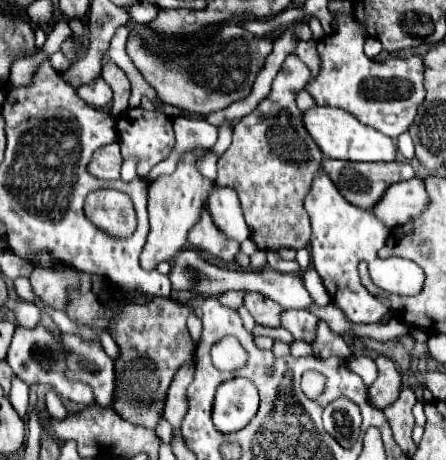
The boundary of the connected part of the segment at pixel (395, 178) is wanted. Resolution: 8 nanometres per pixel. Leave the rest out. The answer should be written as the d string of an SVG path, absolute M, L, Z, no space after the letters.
M326 158L322 162L322 168L328 174L328 178L332 178L334 186L340 190L340 194L350 204L364 208L364 210L372 210L380 202L380 198L384 196L388 186L414 178L414 170L412 170L410 162L400 162L400 160L398 162L348 162L348 160Z

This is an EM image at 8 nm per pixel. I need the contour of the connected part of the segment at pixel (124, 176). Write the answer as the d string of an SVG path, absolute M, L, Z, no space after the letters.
M130 157L127 160L124 160L121 166L120 178L126 182L137 177L137 162L136 157Z

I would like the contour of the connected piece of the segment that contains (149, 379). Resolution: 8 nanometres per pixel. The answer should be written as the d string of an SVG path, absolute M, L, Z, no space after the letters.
M152 298L144 304L130 304L122 310L122 314L114 320L112 324L112 338L120 346L122 356L116 360L116 400L114 400L114 410L126 418L132 424L140 424L146 428L154 428L158 424L158 418L164 408L166 400L166 390L172 382L172 376L176 370L186 362L192 360L194 356L194 342L188 334L186 328L186 318L190 314L190 308L186 304L180 304L170 298Z

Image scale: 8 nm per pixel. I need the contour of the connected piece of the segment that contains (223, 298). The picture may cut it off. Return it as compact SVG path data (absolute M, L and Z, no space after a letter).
M228 290L228 292L218 294L216 298L220 298L220 302L224 302L224 306L230 306L230 308L238 310L244 302L244 294L246 294L246 290Z

